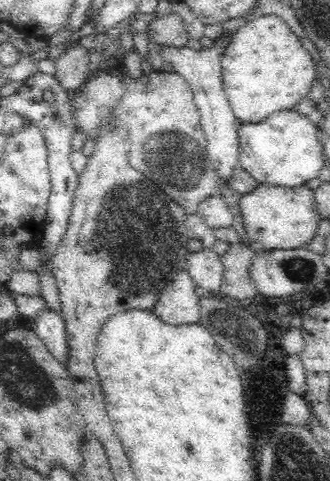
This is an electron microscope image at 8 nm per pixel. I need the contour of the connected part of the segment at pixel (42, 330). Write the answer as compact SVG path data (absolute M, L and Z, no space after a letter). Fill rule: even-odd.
M47 310L35 319L34 333L48 348L50 355L68 372L71 347L67 342L66 326L59 314Z

